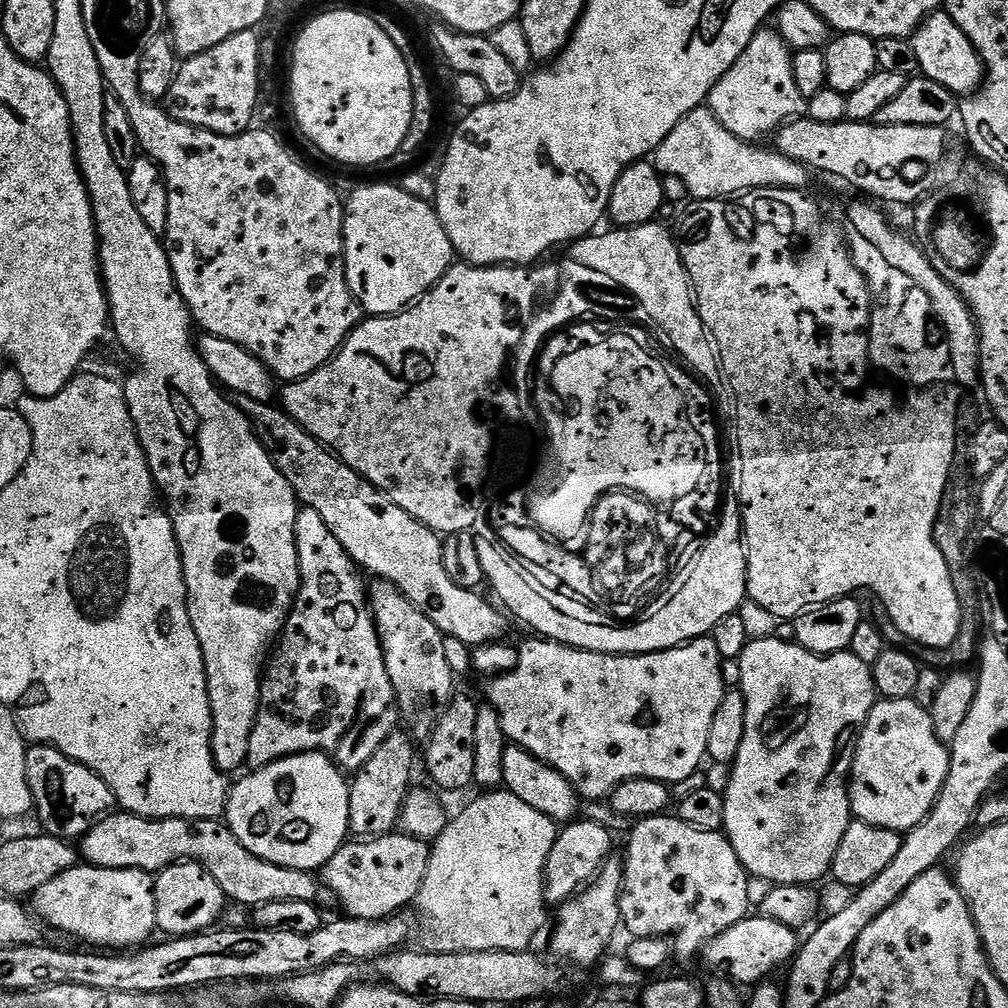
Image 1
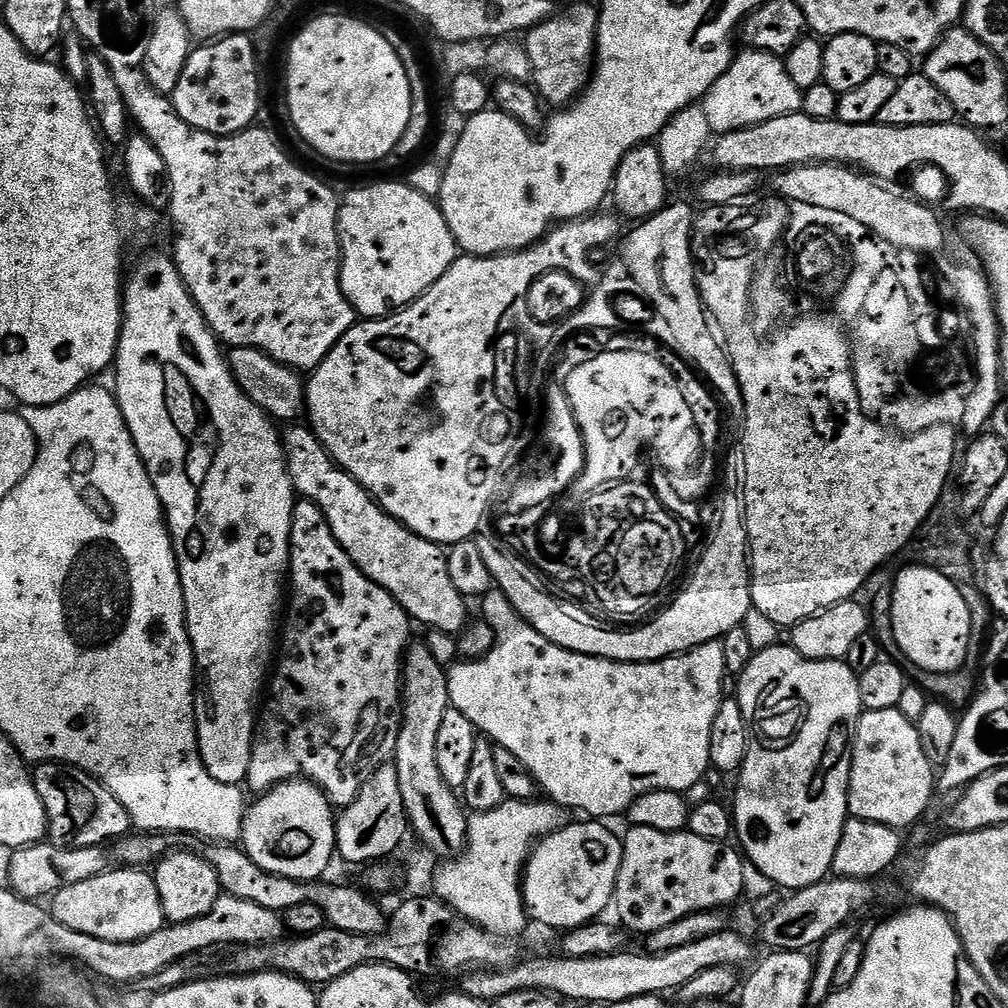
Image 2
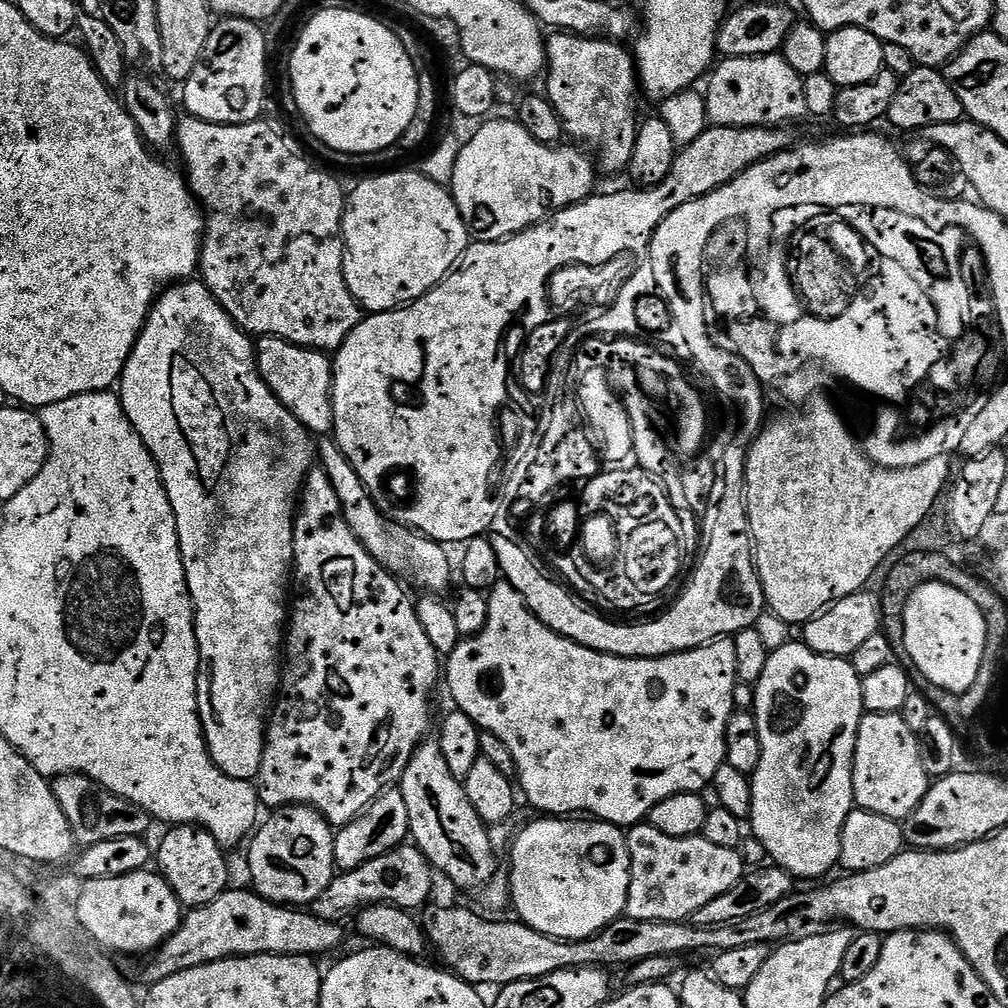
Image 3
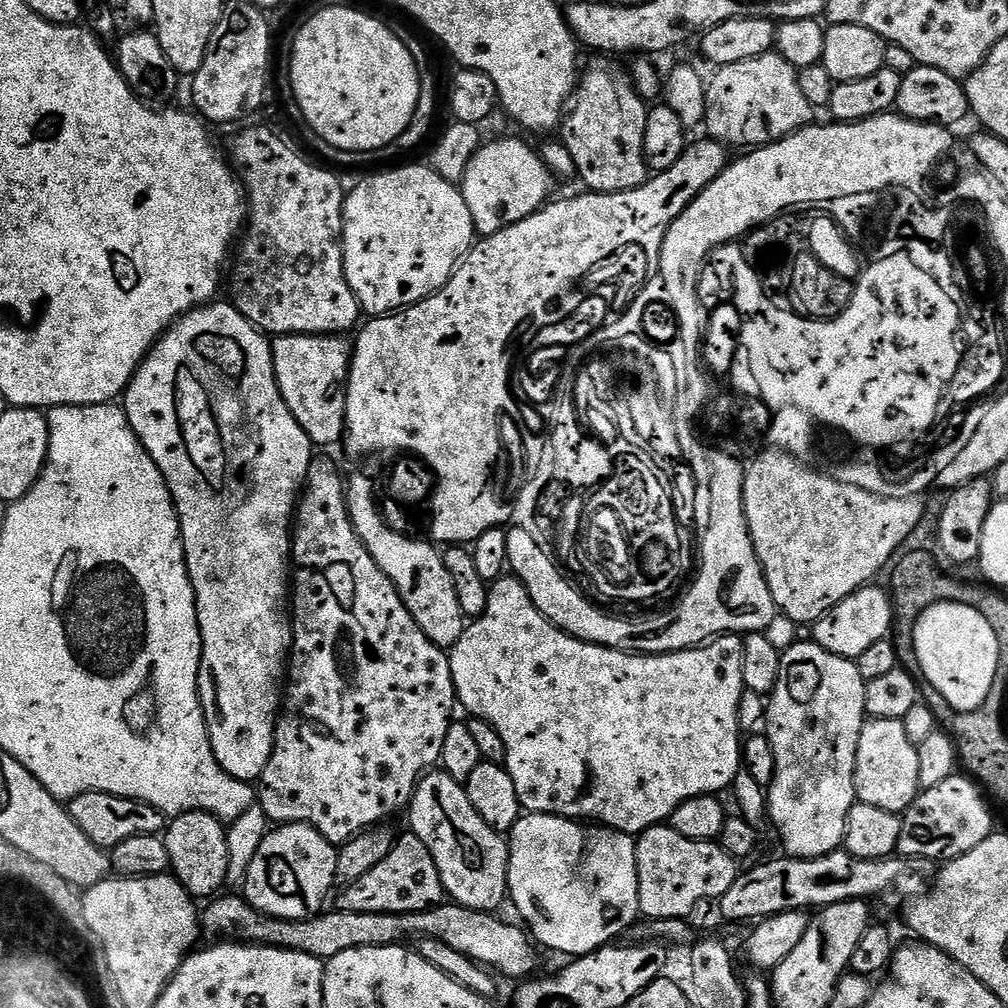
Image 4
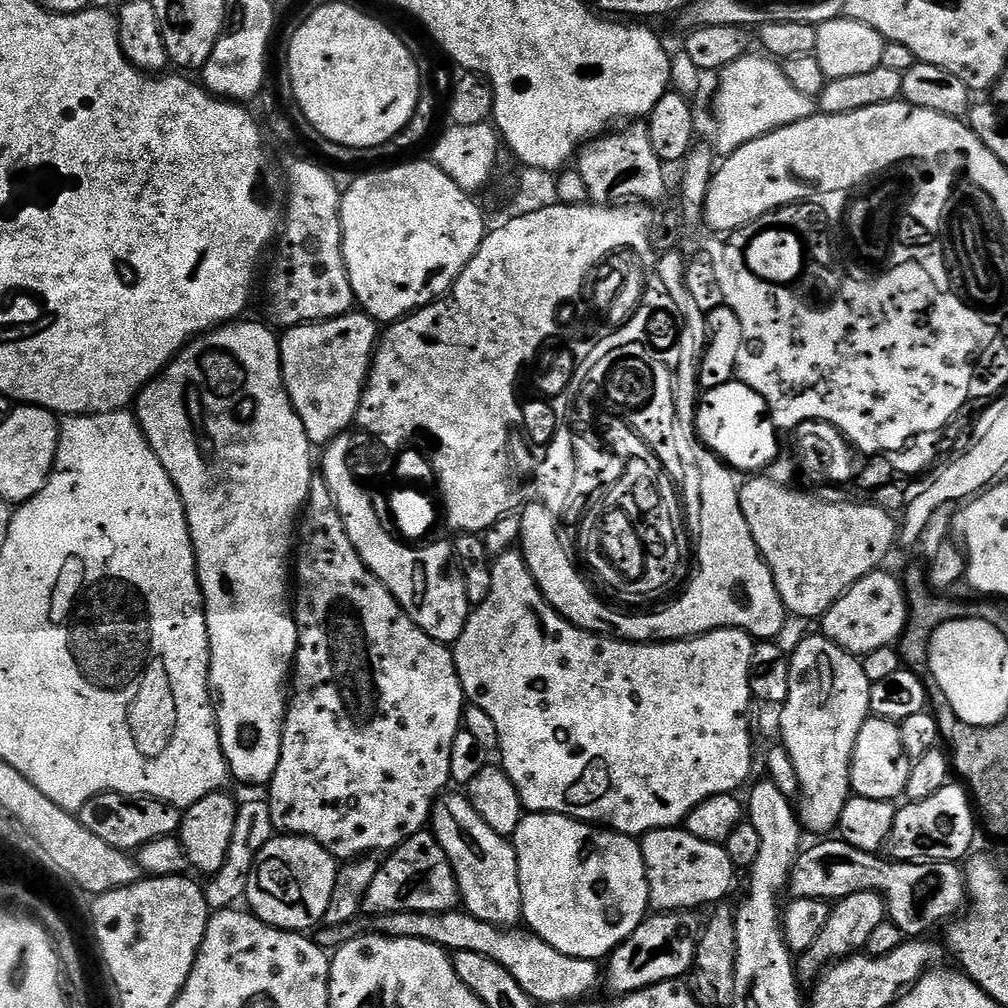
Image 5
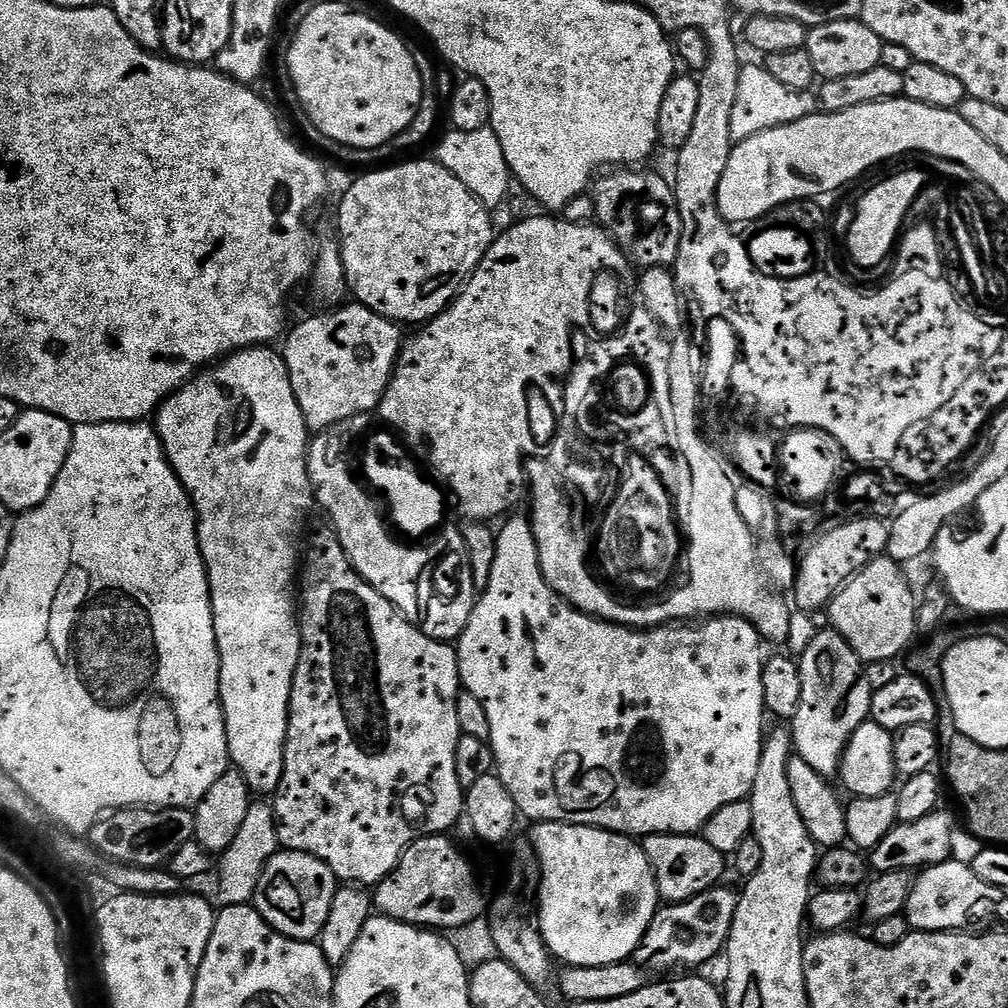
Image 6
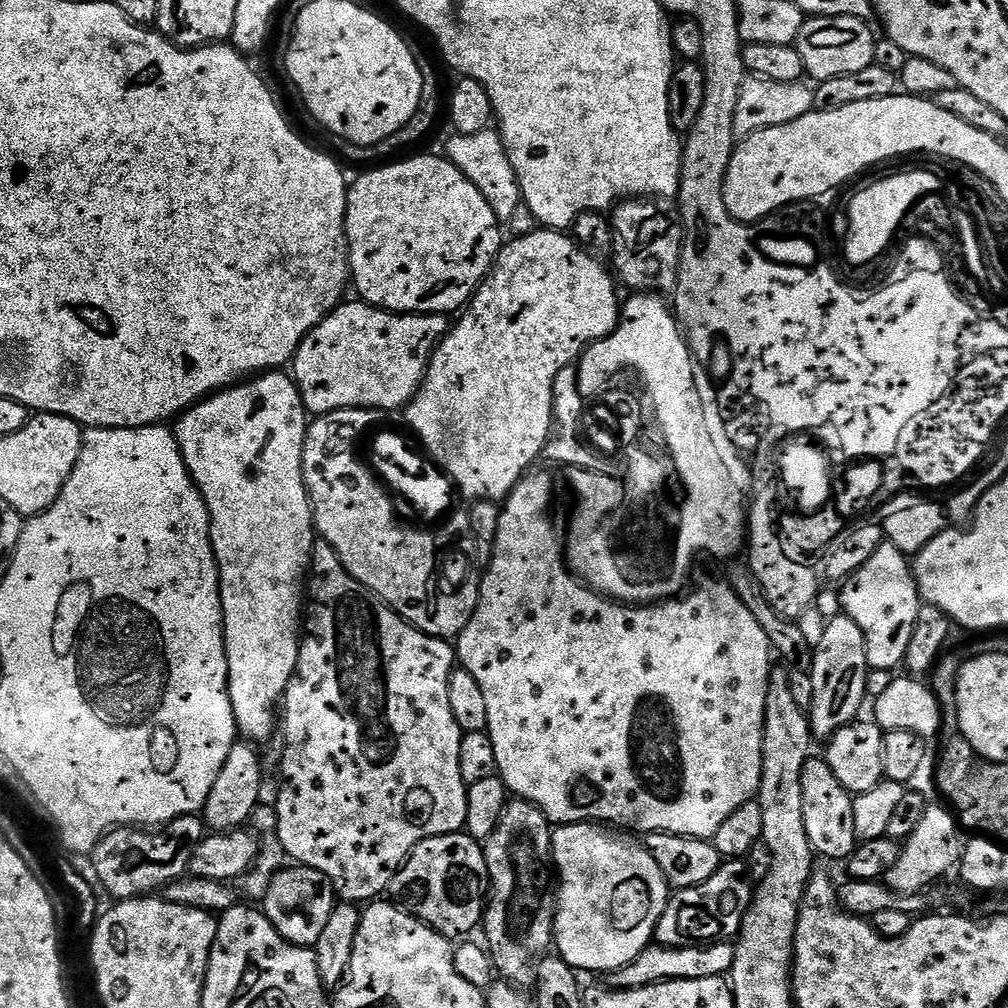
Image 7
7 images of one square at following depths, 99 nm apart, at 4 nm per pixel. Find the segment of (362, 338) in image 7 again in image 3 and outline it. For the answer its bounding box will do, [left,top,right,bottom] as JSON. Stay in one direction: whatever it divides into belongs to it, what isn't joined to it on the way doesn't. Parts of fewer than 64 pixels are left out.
[256,336,333,434]

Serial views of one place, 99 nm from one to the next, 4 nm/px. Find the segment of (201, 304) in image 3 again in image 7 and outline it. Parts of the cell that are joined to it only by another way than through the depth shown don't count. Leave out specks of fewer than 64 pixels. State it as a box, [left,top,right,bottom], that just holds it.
[174,370,314,742]

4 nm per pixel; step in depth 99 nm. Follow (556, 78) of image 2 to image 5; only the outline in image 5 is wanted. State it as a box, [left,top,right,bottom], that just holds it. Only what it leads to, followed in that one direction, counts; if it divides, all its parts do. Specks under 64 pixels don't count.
[578,122,666,204]

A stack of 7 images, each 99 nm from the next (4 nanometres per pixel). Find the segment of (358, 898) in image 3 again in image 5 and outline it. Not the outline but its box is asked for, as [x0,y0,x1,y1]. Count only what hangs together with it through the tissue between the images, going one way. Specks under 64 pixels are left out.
[363,830,460,918]

